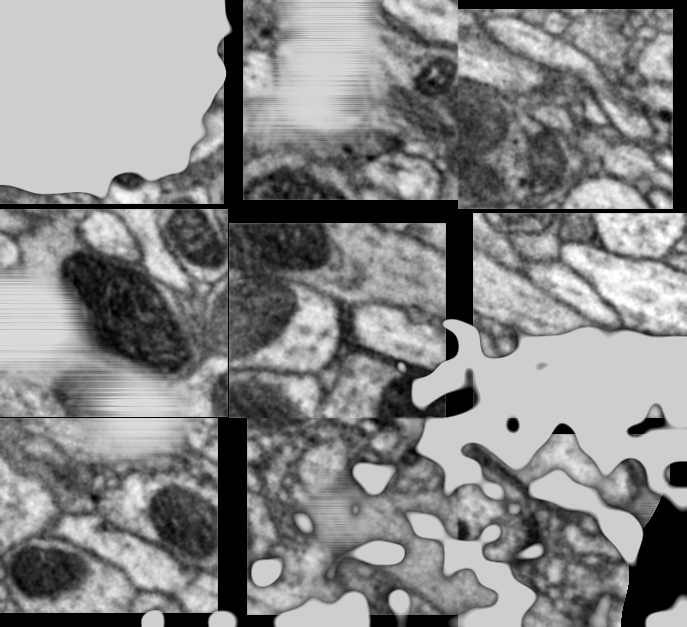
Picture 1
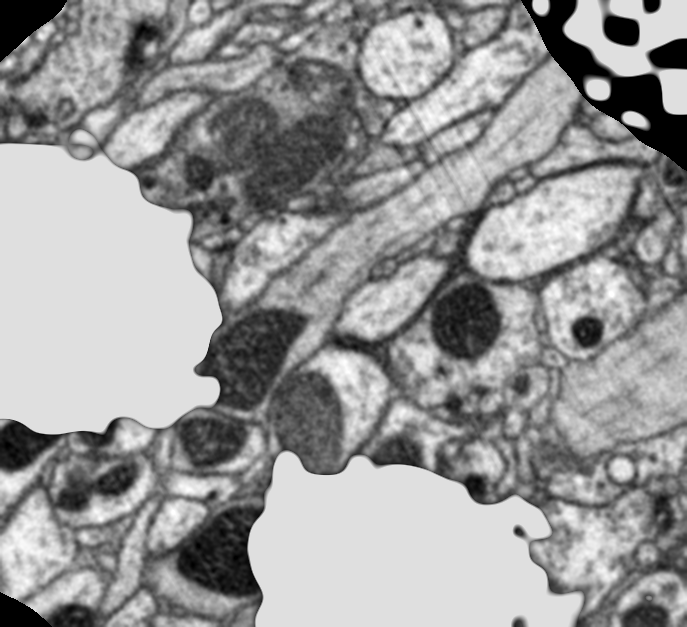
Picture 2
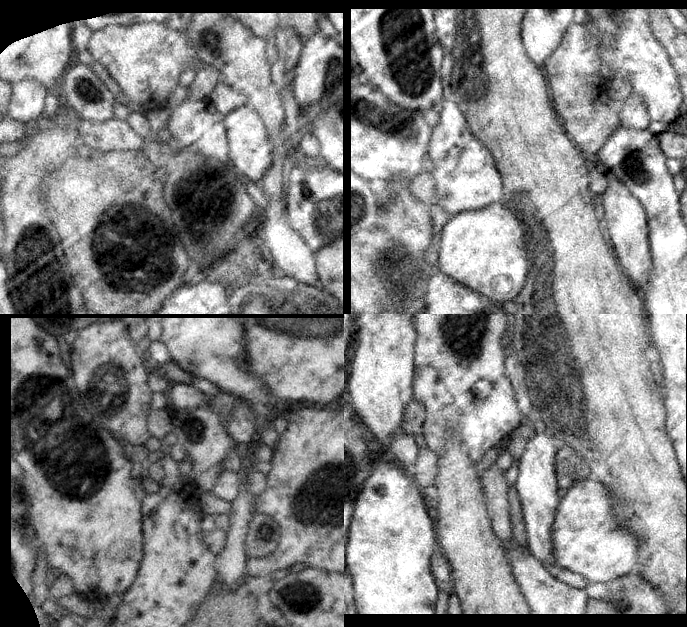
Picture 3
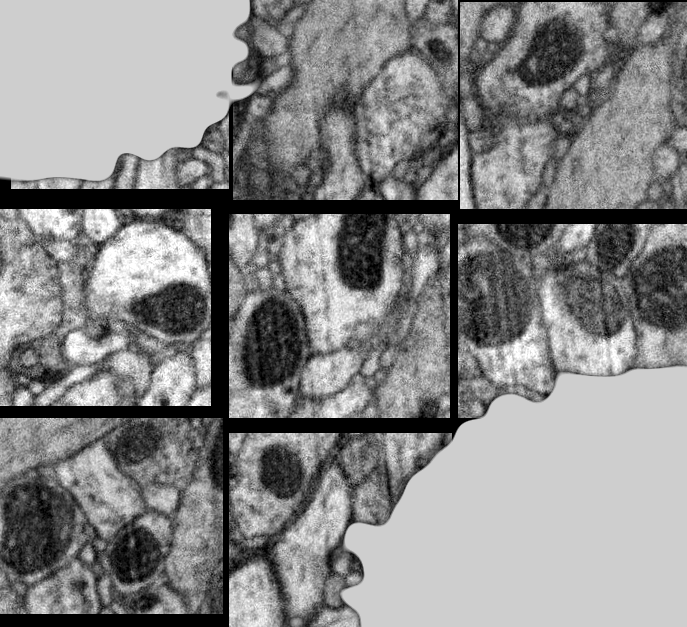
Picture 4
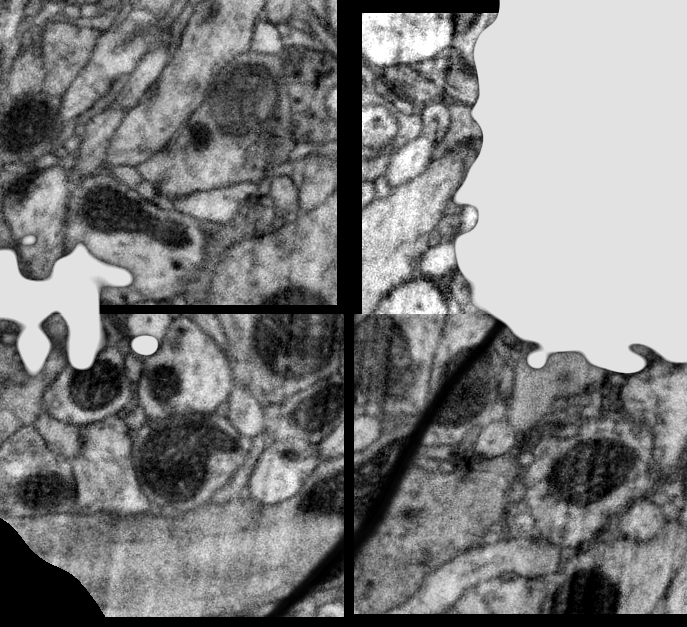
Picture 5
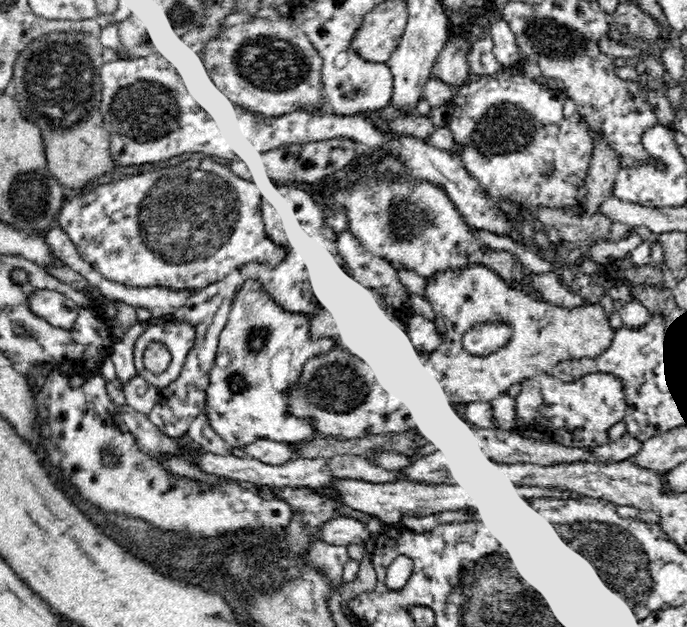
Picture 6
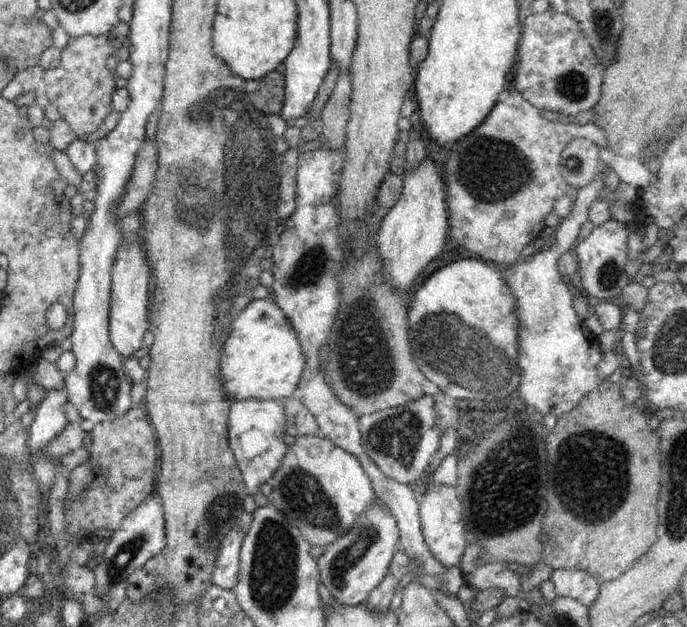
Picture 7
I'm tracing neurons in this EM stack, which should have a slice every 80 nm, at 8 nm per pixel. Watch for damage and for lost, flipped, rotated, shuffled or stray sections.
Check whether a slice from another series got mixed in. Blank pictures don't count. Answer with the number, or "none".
6

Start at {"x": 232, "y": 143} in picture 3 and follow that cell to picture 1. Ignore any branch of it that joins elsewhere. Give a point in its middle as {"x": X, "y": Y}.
{"x": 107, "y": 230}

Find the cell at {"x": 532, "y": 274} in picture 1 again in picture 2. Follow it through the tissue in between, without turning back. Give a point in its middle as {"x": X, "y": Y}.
{"x": 455, "y": 135}

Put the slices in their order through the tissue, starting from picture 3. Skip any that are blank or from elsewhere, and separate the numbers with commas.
3, 7, 2, 1, 5, 4

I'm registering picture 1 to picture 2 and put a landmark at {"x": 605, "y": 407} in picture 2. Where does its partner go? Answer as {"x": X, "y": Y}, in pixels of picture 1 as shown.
{"x": 431, "y": 546}

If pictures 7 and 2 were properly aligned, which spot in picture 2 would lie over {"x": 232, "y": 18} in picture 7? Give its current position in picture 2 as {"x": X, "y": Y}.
{"x": 401, "y": 35}

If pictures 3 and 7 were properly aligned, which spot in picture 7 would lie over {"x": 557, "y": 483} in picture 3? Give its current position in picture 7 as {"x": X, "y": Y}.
{"x": 282, "y": 84}

